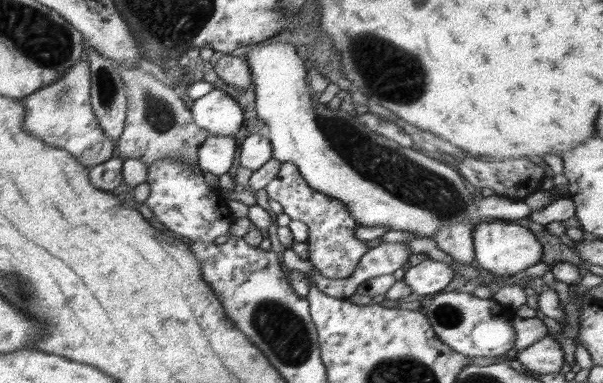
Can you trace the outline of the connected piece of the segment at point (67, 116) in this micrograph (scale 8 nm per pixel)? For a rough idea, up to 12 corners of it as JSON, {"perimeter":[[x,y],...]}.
{"perimeter":[[88,59],[21,98],[22,129],[88,169],[115,141],[91,105]]}

